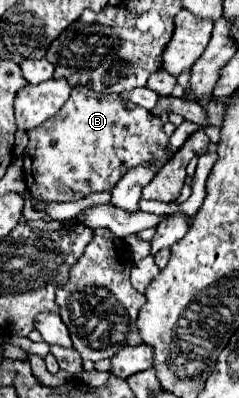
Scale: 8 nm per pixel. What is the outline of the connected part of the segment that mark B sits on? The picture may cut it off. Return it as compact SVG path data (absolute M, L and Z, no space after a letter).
M75 86L69 100L63 108L45 124L29 130L29 144L25 148L25 182L29 190L43 200L55 202L73 202L93 192L111 190L131 168L139 164L159 164L165 166L171 158L169 154L169 136L163 132L163 122L159 116L151 114L137 104L119 100L105 92L95 92L91 88Z

